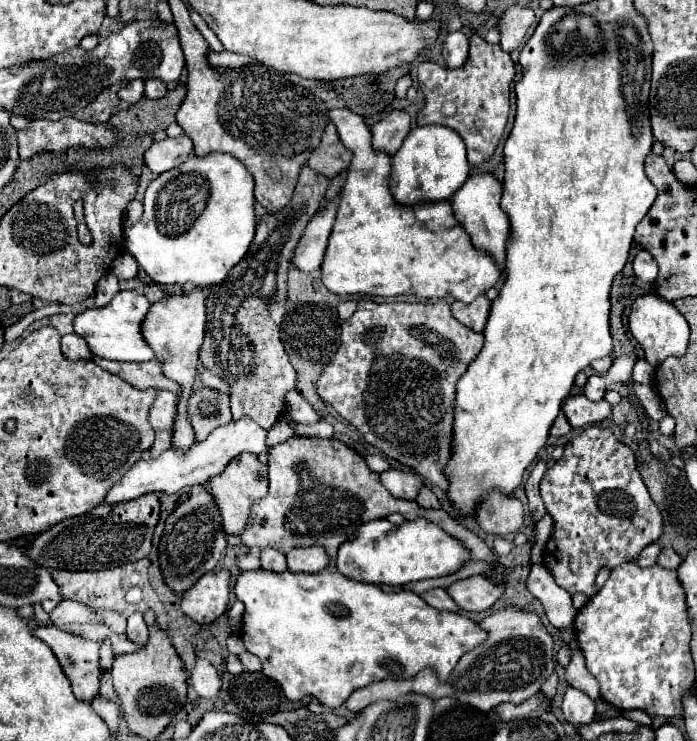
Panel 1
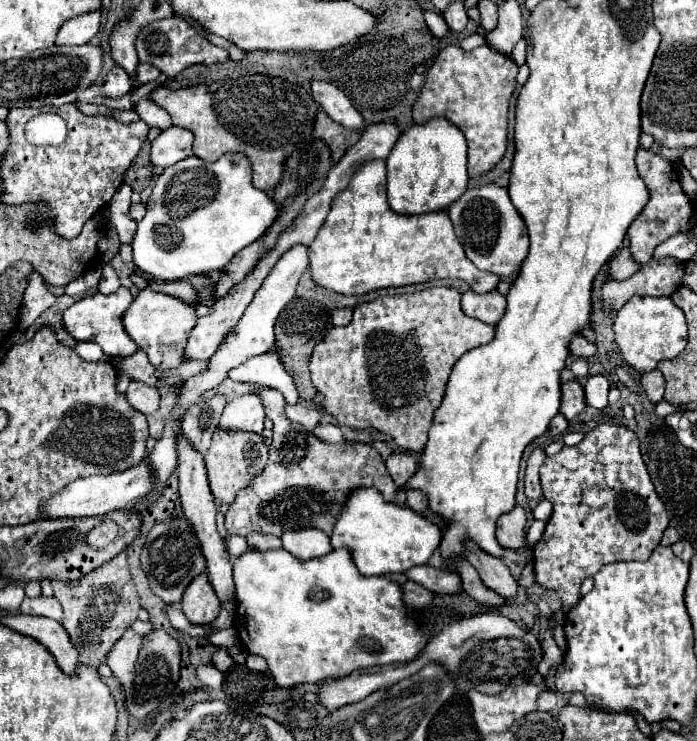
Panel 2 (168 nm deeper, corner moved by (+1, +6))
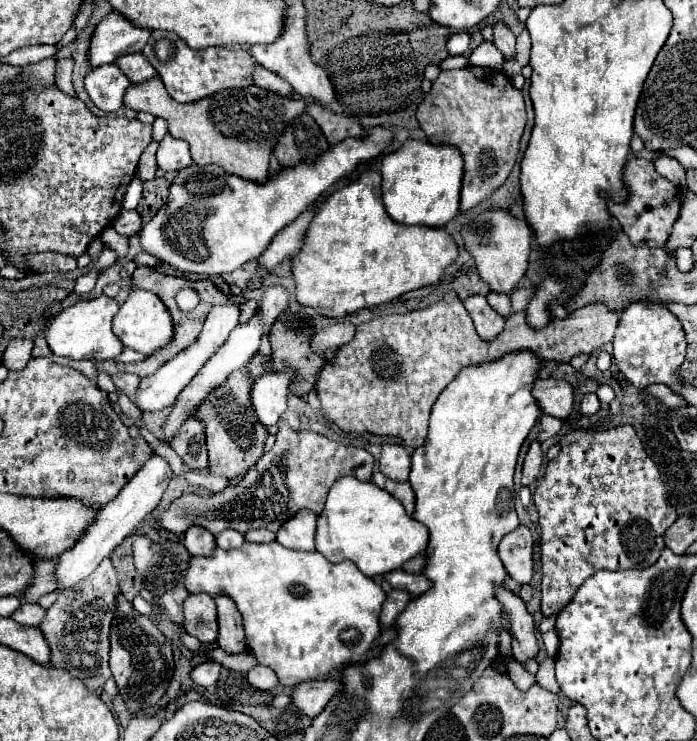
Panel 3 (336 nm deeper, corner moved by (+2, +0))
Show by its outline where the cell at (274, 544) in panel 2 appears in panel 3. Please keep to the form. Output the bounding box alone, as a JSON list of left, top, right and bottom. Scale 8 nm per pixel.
[245,529,275,543]

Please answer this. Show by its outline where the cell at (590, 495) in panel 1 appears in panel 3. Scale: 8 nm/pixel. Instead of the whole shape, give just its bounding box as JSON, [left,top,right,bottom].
[533,425,677,617]

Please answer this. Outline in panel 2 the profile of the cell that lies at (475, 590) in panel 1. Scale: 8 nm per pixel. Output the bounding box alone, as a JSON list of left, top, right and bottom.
[406,565,462,595]

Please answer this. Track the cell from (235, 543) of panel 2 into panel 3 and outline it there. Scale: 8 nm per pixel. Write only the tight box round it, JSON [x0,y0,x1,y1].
[215,529,245,549]

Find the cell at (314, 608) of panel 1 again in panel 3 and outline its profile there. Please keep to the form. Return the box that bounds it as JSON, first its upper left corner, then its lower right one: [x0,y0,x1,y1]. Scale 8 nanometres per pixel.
[183,541,385,687]

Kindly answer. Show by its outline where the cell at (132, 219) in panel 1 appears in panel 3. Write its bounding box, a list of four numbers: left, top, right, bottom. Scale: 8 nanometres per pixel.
[113,209,141,237]

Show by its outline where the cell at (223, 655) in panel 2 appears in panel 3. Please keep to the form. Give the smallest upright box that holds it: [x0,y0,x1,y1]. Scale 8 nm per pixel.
[191,661,221,687]

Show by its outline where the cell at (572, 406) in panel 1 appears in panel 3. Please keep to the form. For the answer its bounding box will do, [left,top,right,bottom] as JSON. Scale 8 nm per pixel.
[531,379,573,419]

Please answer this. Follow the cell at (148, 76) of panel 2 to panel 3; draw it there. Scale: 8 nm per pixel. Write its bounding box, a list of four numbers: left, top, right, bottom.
[117,53,157,83]

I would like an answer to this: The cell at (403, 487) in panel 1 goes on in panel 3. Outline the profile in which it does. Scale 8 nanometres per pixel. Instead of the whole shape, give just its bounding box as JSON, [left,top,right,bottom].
[379,445,411,481]

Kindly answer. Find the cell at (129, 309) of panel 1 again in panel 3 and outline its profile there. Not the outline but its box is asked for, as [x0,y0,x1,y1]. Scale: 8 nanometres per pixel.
[45,295,123,361]

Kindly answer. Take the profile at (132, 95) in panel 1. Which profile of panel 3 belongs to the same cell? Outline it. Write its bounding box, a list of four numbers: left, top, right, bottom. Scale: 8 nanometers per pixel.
[85,65,129,111]

